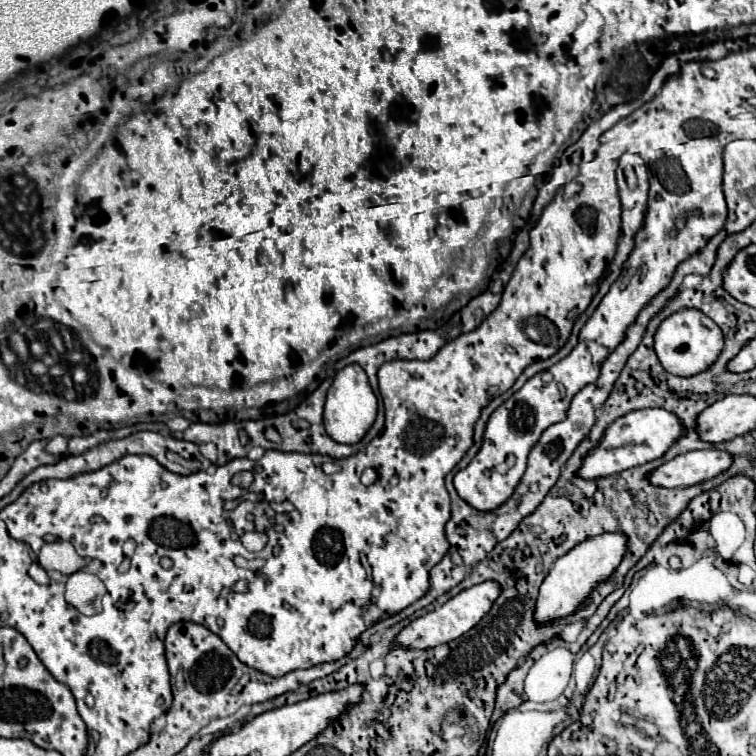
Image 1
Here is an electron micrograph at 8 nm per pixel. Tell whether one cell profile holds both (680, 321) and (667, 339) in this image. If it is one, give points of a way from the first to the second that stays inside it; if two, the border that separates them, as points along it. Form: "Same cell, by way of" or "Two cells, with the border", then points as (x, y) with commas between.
Same cell, by way of (669, 329)

